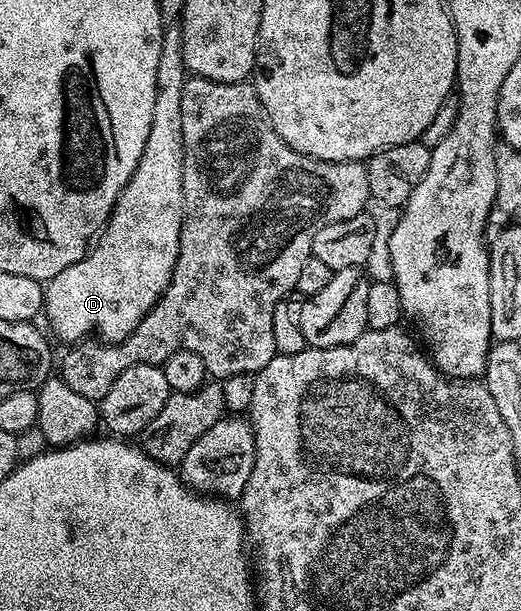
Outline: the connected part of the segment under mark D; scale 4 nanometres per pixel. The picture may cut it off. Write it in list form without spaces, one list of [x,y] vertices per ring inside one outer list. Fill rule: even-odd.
[[[171,23],[163,30],[161,59],[157,62],[157,95],[153,103],[153,123],[149,123],[149,139],[145,139],[145,151],[137,169],[125,183],[121,195],[111,212],[111,218],[101,230],[94,247],[73,267],[65,267],[61,275],[46,282],[43,291],[43,313],[51,329],[66,343],[78,343],[94,335],[104,343],[124,341],[145,319],[145,315],[161,299],[167,290],[173,267],[179,254],[179,228],[183,222],[183,140],[181,139],[181,91],[188,79],[183,65],[181,43],[183,33],[178,24]]]

